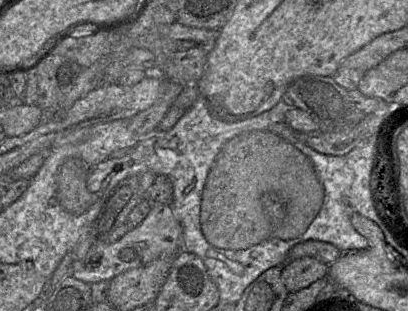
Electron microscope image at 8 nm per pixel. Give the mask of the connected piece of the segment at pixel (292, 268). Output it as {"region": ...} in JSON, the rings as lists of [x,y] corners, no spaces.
{"region":[[[302,257],[282,266],[282,281],[289,293],[310,286],[315,281],[327,278],[329,265],[314,257]]]}

